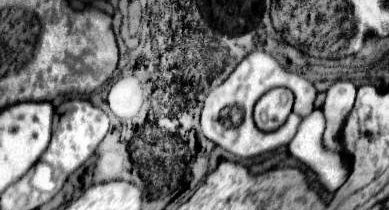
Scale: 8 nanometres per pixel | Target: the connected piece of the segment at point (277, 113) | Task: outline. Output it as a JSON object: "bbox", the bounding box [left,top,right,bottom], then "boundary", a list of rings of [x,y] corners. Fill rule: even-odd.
{"bbox":[254,88,294,132],"boundary":[[[274,88],[266,92],[254,108],[254,122],[260,130],[272,132],[280,128],[292,112],[294,94],[288,88]]]}

